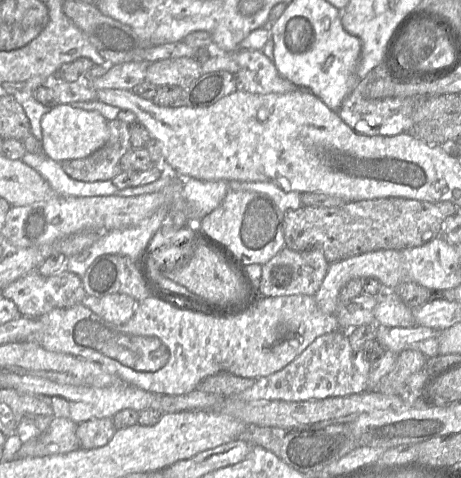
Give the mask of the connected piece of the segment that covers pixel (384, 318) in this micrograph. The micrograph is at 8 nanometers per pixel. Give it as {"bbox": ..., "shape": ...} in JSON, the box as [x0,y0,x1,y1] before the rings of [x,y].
{"bbox":[374,289,416,328],"shape":[[[382,289],[376,296],[374,321],[378,326],[409,328],[416,325],[413,309],[408,307],[394,289]]]}

